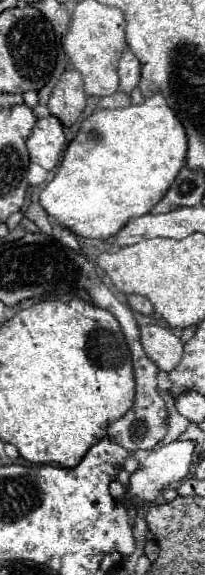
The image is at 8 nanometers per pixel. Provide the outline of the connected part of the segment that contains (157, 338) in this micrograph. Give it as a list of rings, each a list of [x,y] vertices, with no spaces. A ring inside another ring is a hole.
[[[142,326],[142,346],[148,358],[164,372],[172,372],[182,360],[182,342],[180,338],[162,326]]]

